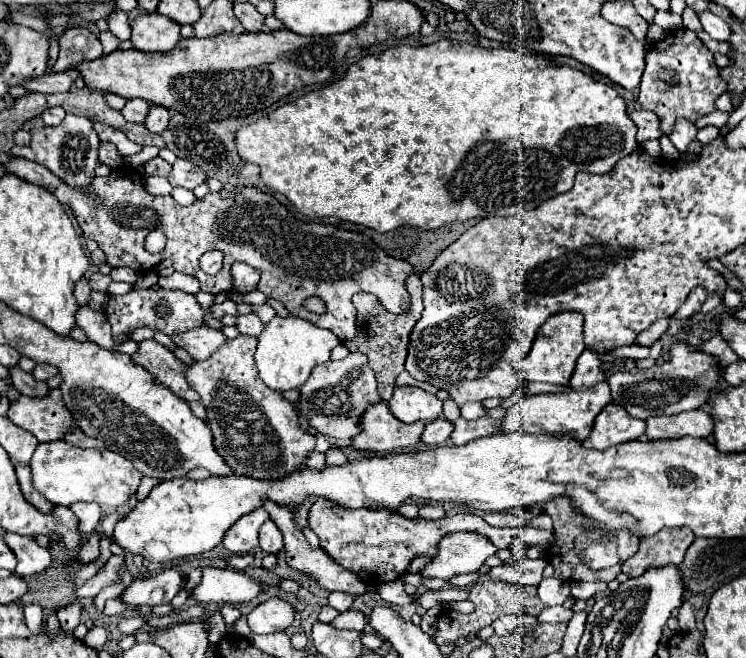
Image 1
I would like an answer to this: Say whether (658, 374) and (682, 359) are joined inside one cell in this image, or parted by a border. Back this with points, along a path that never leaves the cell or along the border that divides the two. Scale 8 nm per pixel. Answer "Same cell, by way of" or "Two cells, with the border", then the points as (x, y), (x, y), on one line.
Same cell, by way of (673, 373)

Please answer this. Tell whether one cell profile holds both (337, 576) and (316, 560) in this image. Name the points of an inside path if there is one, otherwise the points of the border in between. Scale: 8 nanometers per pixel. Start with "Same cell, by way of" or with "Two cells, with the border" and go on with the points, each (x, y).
Same cell, by way of (324, 572)

